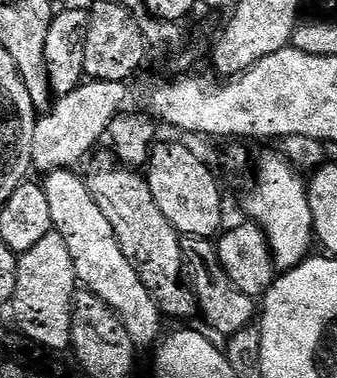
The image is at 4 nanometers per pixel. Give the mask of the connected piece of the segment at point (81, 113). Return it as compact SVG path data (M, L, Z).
M91 80L78 84L65 96L58 97L46 114L35 122L33 134L33 154L31 162L34 171L40 174L56 172L58 168L74 169L75 163L98 142L108 135L111 123L128 107L131 92L126 83Z

